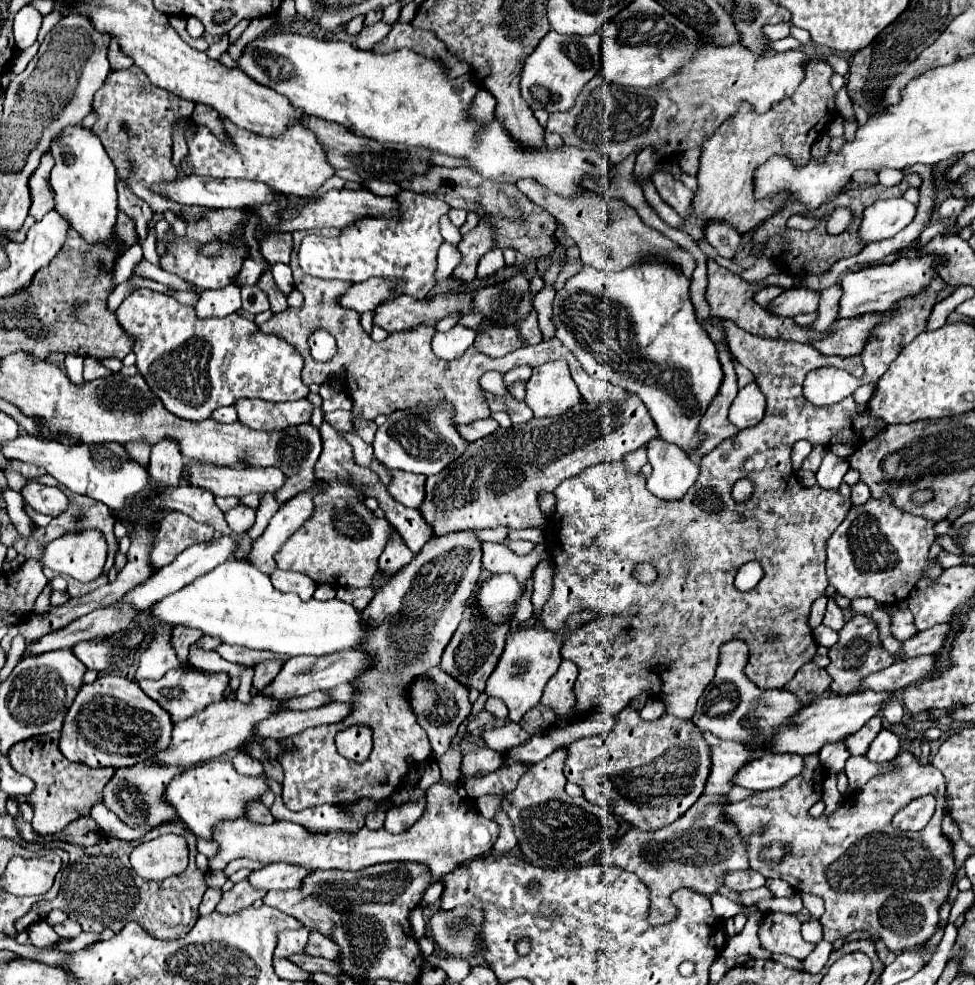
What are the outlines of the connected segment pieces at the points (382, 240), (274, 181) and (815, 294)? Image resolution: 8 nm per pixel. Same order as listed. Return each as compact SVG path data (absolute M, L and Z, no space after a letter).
M402 191L396 195L396 199L402 203L398 219L388 221L378 217L372 221L360 221L360 225L352 225L352 229L344 229L338 239L306 235L298 251L298 263L302 271L322 279L344 279L352 283L382 275L388 279L400 279L400 293L426 297L436 285L436 255L444 243L438 219L450 211L450 205L414 191Z
M224 121L226 133L232 137L234 147L224 145L212 137L212 133L198 125L196 135L188 141L188 173L206 175L206 177L232 177L232 179L254 179L272 185L284 195L312 197L326 179L336 171L326 159L326 149L320 145L314 131L304 125L292 127L280 137L262 137L250 131L244 131L228 121Z
M808 287L786 289L770 303L770 311L782 317L794 317L800 313L814 313L820 303L820 291Z

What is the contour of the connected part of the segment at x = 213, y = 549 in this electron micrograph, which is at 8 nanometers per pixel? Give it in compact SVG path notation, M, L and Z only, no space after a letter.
M224 535L220 539L212 539L212 541L192 545L188 549L184 549L170 565L156 571L146 583L134 587L128 595L124 595L124 601L128 601L130 605L136 605L136 609L140 609L140 611L146 611L148 605L154 605L156 601L164 599L168 593L174 593L176 589L182 589L184 585L192 583L196 577L200 577L204 573L210 573L212 569L216 569L218 565L228 561L232 557L232 553L236 551L236 547L238 547L238 541L234 537L228 537L228 535Z

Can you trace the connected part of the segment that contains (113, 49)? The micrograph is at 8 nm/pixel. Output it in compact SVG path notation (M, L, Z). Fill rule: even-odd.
M112 39L112 43L110 43L108 59L110 59L110 67L112 67L112 69L124 69L124 67L130 67L130 65L134 63L134 61L130 61L132 57L126 55L126 53L120 49L120 45L118 45L116 39Z

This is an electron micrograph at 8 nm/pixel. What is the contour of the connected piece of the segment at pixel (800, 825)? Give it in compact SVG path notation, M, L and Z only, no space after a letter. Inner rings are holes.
M902 753L896 757L902 773L884 773L870 779L860 793L846 797L840 803L840 809L832 819L812 819L808 815L809 806L822 797L825 771L818 755L807 755L804 761L804 771L782 787L726 807L728 819L738 825L744 837L748 837L752 869L764 877L784 879L798 891L822 897L826 913L820 917L820 923L824 939L830 943L840 939L846 941L854 931L866 931L870 937L880 937L894 955L926 943L938 929L938 911L948 899L956 873L952 841L941 828L946 793L946 781L941 771L932 765L924 767L912 755ZM908 785L910 797L906 793ZM927 794L936 797L936 813L930 823L918 833L894 829L890 823L892 815L906 805L908 799ZM765 826L766 833L760 835L760 827ZM774 841L788 847L788 853L778 863L760 857L762 849Z

